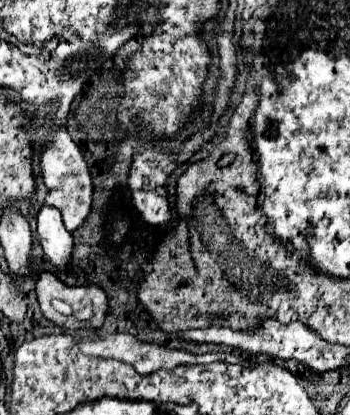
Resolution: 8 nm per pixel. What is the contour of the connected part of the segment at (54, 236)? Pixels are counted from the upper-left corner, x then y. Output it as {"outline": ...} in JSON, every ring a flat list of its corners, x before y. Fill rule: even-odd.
{"outline":[[44,205,38,215,38,241,44,249,44,255,58,267,64,269,70,261,70,253,72,253,72,235,66,231,66,227,62,225,62,217,60,211,54,207]]}

